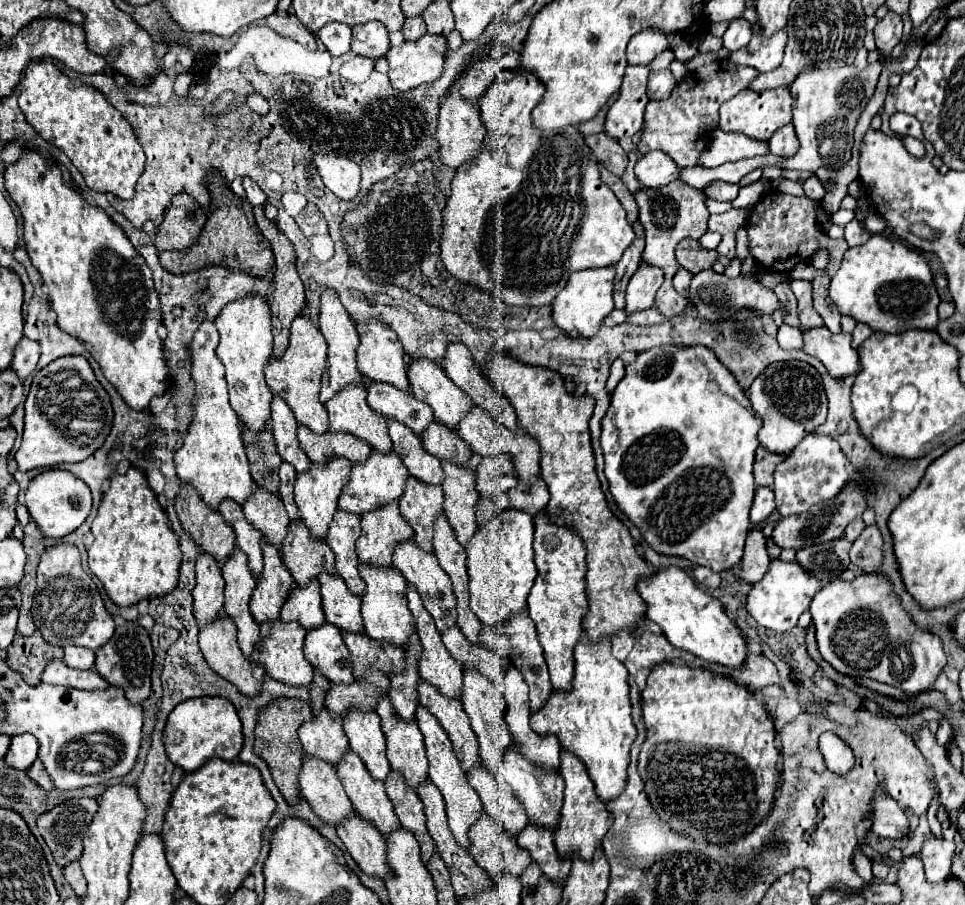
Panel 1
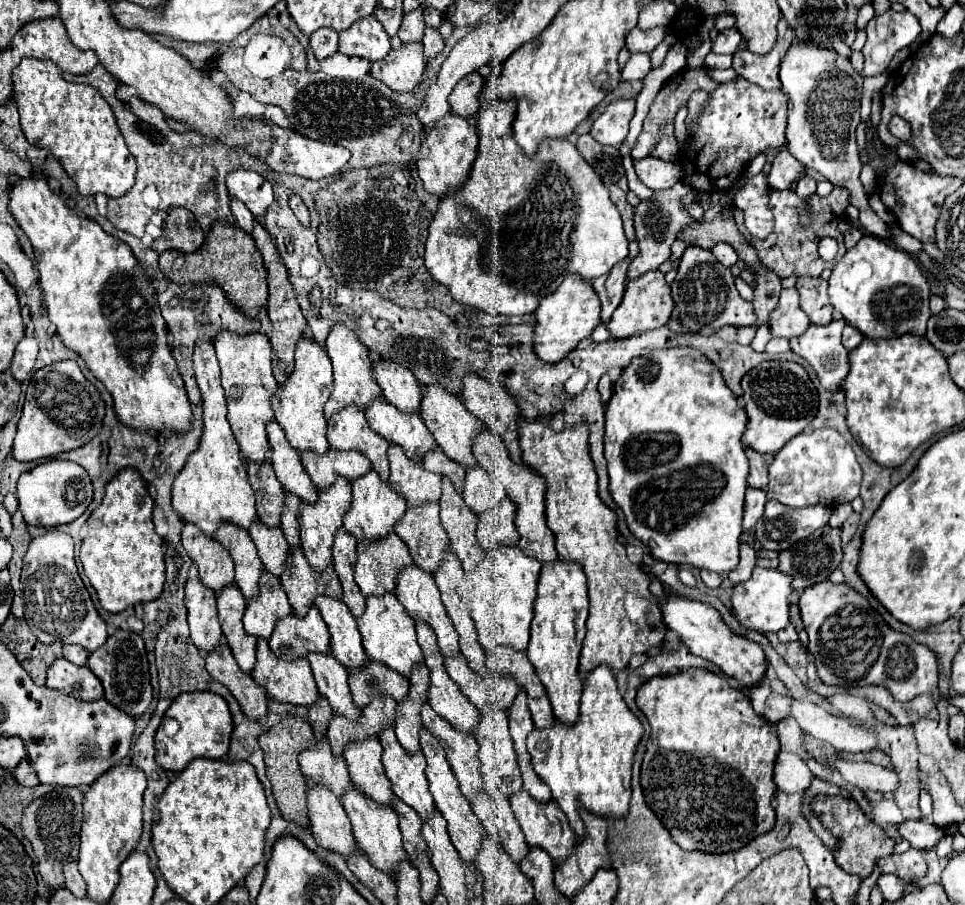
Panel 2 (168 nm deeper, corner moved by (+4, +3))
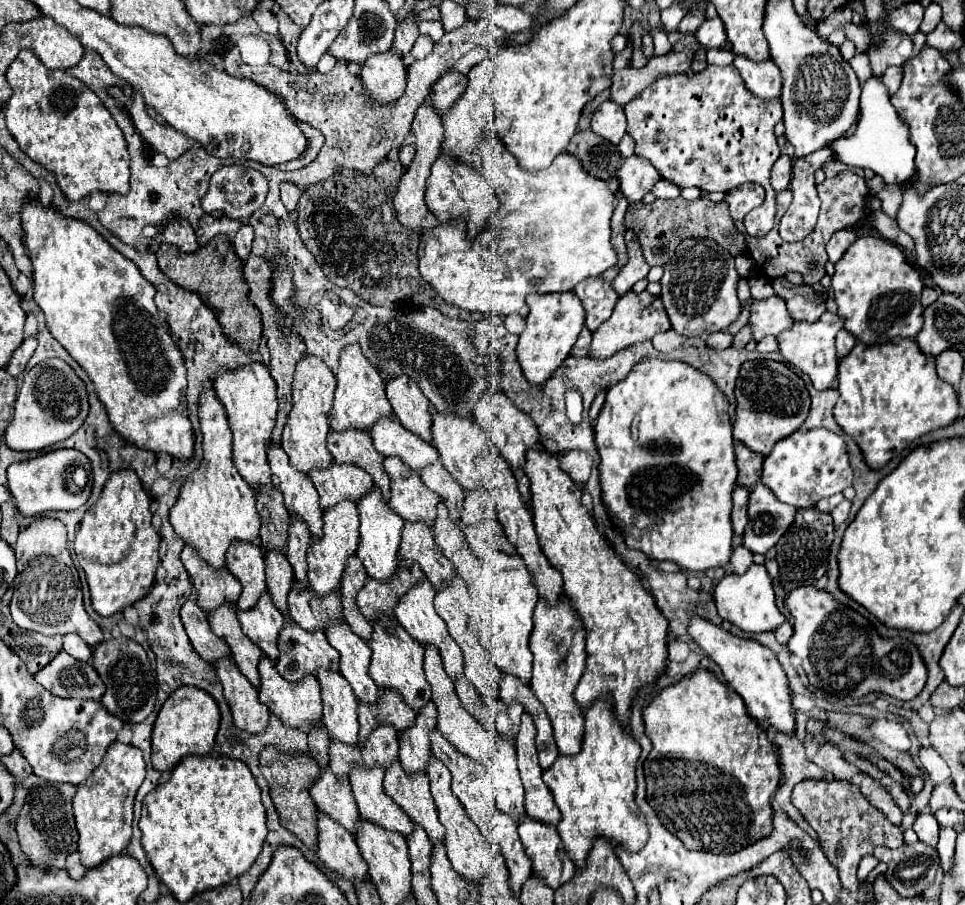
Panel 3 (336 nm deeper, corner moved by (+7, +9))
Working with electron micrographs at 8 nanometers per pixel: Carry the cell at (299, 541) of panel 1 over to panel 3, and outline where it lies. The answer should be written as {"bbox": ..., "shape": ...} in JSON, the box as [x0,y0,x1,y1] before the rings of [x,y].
{"bbox":[287,581,343,631],"shape":[[[299,581],[293,583],[287,605],[293,621],[305,631],[317,631],[317,629],[327,631],[331,623],[337,623],[343,619],[339,593],[331,593],[325,599],[319,599]]]}

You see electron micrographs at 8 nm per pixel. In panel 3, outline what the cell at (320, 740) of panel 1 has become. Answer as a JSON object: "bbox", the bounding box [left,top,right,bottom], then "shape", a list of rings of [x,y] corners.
{"bbox":[311,769,361,835],"shape":[[[323,769],[315,785],[311,787],[311,797],[321,813],[329,815],[351,835],[357,833],[357,825],[361,817],[349,781],[339,781],[329,769]]]}

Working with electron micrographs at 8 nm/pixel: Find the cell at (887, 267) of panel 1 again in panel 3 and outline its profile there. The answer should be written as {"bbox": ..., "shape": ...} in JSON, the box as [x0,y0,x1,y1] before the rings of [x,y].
{"bbox":[833,237,923,345],"shape":[[[859,237],[835,265],[833,295],[839,305],[839,315],[845,319],[845,329],[865,345],[887,343],[895,337],[913,339],[923,327],[919,273],[907,263],[903,251],[877,237]]]}

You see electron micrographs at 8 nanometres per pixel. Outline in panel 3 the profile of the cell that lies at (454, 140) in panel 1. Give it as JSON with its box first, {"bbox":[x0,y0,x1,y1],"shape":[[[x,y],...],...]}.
{"bbox":[425,153,499,241],"shape":[[[443,153],[433,163],[431,175],[427,179],[425,201],[427,201],[429,211],[441,223],[449,223],[453,219],[463,219],[467,223],[469,241],[473,241],[479,235],[481,227],[485,227],[489,217],[493,217],[493,213],[499,207],[499,201],[497,201],[497,195],[493,193],[493,187],[487,183],[487,179],[479,171],[475,171],[473,167],[469,167],[461,161],[455,161]]]}

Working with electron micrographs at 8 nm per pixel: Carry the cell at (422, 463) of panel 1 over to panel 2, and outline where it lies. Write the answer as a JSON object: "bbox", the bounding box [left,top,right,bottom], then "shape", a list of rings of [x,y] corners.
{"bbox":[388,443,440,505],"shape":[[[394,443],[388,447],[388,461],[392,485],[408,505],[440,499],[440,475],[424,471],[420,463],[412,463]]]}

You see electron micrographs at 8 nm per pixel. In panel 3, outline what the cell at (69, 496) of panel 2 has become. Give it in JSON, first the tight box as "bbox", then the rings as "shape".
{"bbox":[7,449,91,517],"shape":[[[55,449],[35,459],[11,463],[7,469],[7,483],[15,497],[17,511],[23,517],[35,517],[45,511],[73,511],[85,505],[91,495],[91,461],[77,449]]]}

